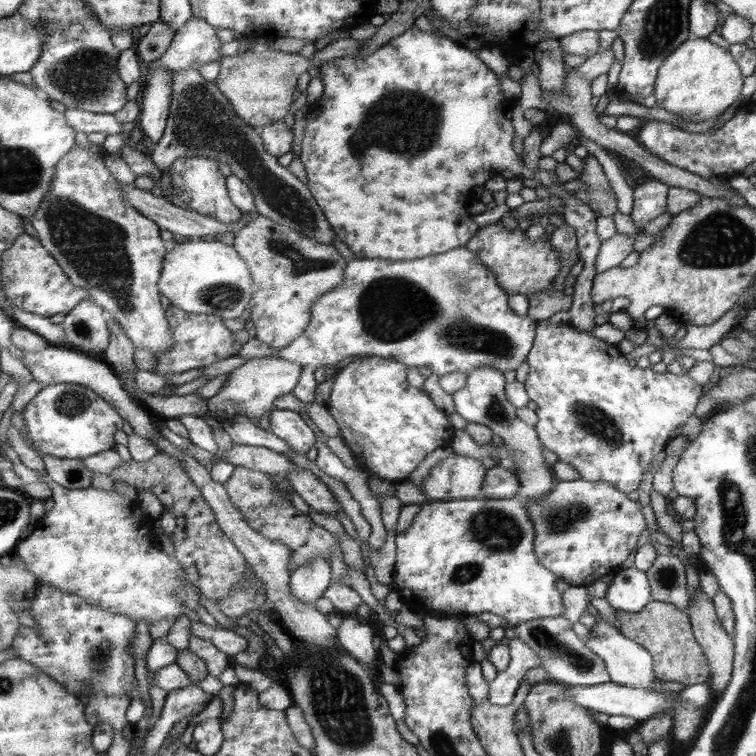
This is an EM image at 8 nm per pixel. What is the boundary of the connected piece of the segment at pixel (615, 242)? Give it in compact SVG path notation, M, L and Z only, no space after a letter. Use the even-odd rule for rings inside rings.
M639 229L639 232L632 236L617 233L611 239L604 240L600 244L595 259L594 272L598 273L611 267L618 267L623 262L623 258L632 252L631 240L642 235L644 235L644 232Z

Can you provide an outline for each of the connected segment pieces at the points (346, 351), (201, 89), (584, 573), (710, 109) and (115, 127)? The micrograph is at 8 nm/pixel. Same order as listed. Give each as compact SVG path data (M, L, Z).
M467 247L403 261L352 258L346 264L343 278L341 285L312 302L311 320L301 336L276 350L275 356L301 366L298 383L290 393L302 404L313 402L314 371L318 367L335 367L347 356L393 359L408 369L427 366L441 376L457 372L469 374L479 366L497 368L499 372L515 372L533 346L537 323L527 316L517 316L509 308L494 271Z
M196 68L177 70L172 73L170 98L165 132L148 154L155 169L165 172L170 169L171 163L184 158L209 158L219 164L226 164L231 175L249 187L254 210L259 215L289 230L298 231L319 244L332 245L335 234L310 189L266 151L258 130L247 126L235 115L230 100L218 90L214 82L207 82Z
M591 480L556 481L555 484L537 501L525 503L530 522L534 529L534 550L539 563L551 572L551 575L561 579L570 586L586 587L601 576L619 566L635 542L639 540L641 530L645 528L644 514L641 514L637 501L629 500L627 495L617 490L610 482Z
M687 37L659 68L655 81L655 109L667 110L687 123L699 123L719 118L725 108L737 100L742 76L725 48L719 48L706 38Z
M65 109L63 113L66 122L77 132L85 135L91 133L102 133L103 135L119 134L121 125L117 123L111 114L89 113L84 110Z

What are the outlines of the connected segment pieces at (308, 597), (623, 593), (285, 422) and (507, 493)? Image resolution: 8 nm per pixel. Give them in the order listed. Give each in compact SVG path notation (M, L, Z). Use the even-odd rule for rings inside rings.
M313 558L306 565L290 572L289 590L291 595L303 603L312 605L330 588L333 576L329 560Z
M628 565L611 579L604 601L615 611L635 614L649 602L649 586L645 573Z
M273 408L269 413L268 432L283 439L297 454L305 455L315 443L313 431L295 411Z
M494 466L486 470L481 497L509 499L517 498L518 494L520 494L520 484L517 475L511 469Z

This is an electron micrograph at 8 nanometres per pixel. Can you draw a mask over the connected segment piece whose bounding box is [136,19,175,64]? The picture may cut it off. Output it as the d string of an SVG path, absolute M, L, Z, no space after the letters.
M160 19L150 25L148 32L141 37L137 44L137 56L142 62L153 62L161 56L170 45L175 30L163 24Z

